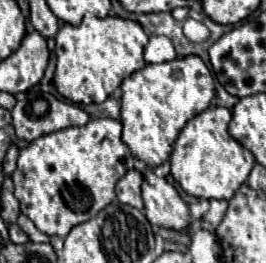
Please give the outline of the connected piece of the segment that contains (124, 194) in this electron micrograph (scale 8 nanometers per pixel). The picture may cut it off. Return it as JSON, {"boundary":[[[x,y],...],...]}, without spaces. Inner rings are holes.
{"boundary":[[[138,168],[128,170],[128,174],[116,184],[118,200],[122,204],[128,204],[128,206],[134,206],[134,208],[142,210],[144,208],[144,204],[142,204],[142,190],[140,190],[142,180],[144,180],[144,176],[142,176],[142,172]]]}

